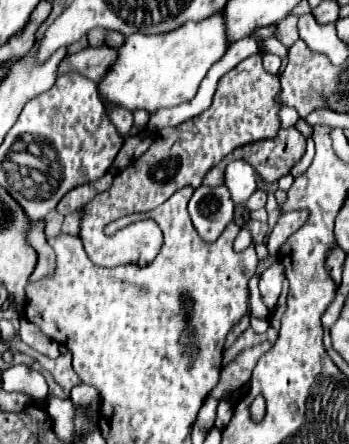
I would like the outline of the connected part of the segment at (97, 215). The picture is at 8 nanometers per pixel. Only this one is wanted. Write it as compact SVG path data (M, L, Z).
M256 53L220 77L212 105L202 111L202 125L198 125L198 117L180 123L178 127L164 127L156 133L152 147L136 161L132 161L124 171L114 177L114 183L108 191L94 197L90 205L84 207L82 231L80 239L88 257L96 265L116 267L116 265L138 265L146 267L152 263L162 247L162 231L152 219L136 221L124 227L120 233L106 237L104 227L114 219L124 215L144 213L162 205L174 191L190 185L200 187L208 169L222 161L232 149L276 137L280 129L280 121L276 121L278 105L274 103L274 95L280 91L280 81L276 75L266 73L262 67L262 57Z

